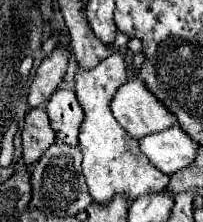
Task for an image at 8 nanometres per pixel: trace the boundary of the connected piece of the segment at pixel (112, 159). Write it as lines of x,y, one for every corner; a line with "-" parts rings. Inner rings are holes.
112,53
102,59
96,67
84,69
78,67
74,75
74,93
84,109
84,121
80,125
80,151
84,155
82,171
86,177
86,185
90,189
92,203
108,205
116,195
126,195
128,201
134,201
148,193
162,193
168,187
170,177
160,173
150,161
136,149
136,139
128,137
128,133
118,125
110,111
110,99
116,89
126,83
126,63
122,53

